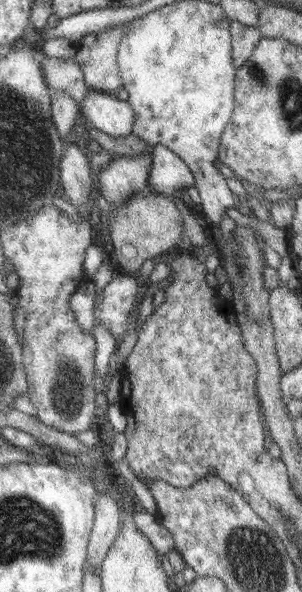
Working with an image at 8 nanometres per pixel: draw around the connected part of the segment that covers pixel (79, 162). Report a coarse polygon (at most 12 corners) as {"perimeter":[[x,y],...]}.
{"perimeter":[[68,144],[59,165],[60,190],[75,207],[92,191],[90,156]]}

